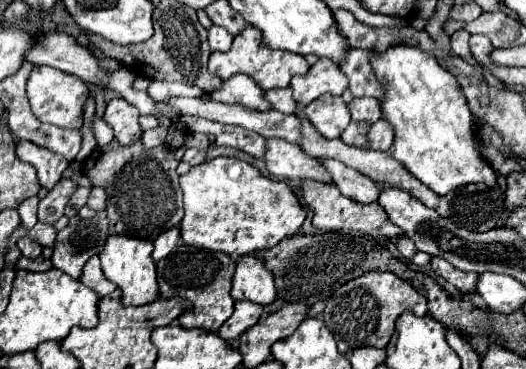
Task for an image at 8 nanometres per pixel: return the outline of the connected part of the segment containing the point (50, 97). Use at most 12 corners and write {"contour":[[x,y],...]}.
{"contour":[[54,67],[28,77],[32,113],[64,129],[82,127],[88,87]]}

